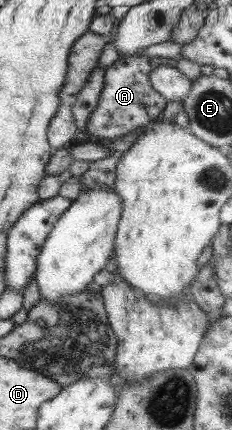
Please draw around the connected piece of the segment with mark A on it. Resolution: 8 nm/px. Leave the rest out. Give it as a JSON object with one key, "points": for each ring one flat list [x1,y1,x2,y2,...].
{"points":[[145,55,121,56,102,73,104,80,103,92,100,94,97,106,93,109,86,130,89,134,99,138,112,140,125,136,135,129,143,129,158,120,159,115,166,107,168,100,155,92,151,86,149,75,158,66,171,66,176,68,178,58,150,57]]}

